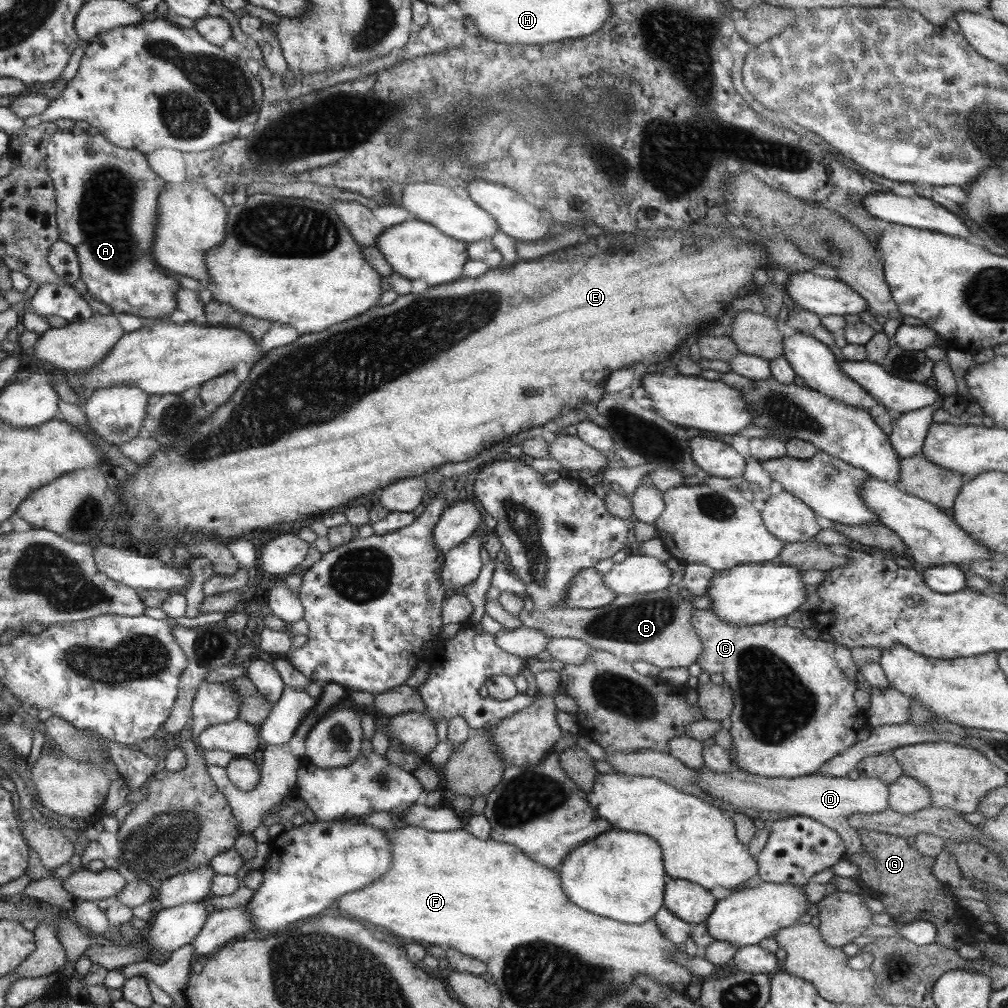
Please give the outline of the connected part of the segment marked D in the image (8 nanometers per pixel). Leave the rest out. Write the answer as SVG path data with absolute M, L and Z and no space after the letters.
M707 766L695 768L699 778L697 785L715 797L717 801L725 801L733 807L757 808L761 811L787 811L796 815L807 816L835 831L847 847L847 854L861 852L861 839L857 831L847 825L846 817L855 812L873 814L888 809L888 785L877 778L860 775L852 780L847 777L829 777L811 774L797 778L769 778L751 775L737 768L729 772L713 772Z

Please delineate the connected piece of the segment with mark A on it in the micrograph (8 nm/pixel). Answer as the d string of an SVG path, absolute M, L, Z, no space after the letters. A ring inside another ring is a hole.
M74 126L60 129L51 138L47 146L47 169L55 183L60 239L75 247L87 291L99 302L108 304L115 314L133 314L139 318L167 316L175 308L175 290L180 286L152 256L153 228L164 180L153 172L147 156L113 144L94 127L83 130Z

